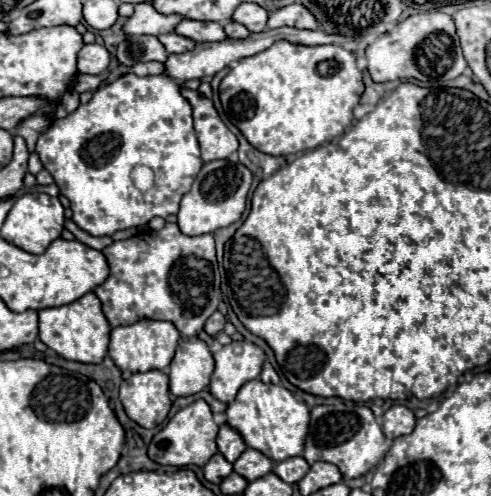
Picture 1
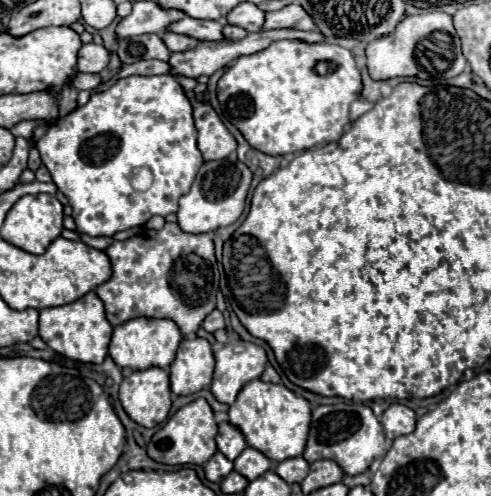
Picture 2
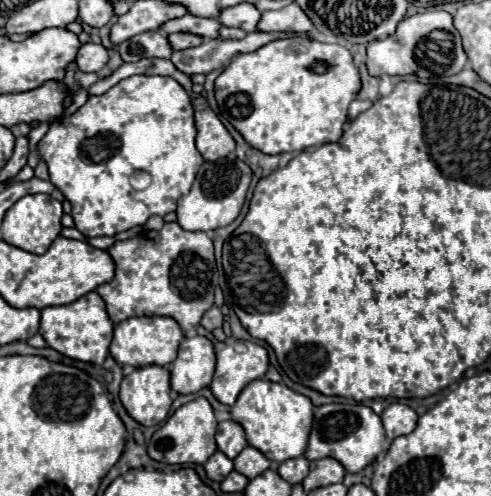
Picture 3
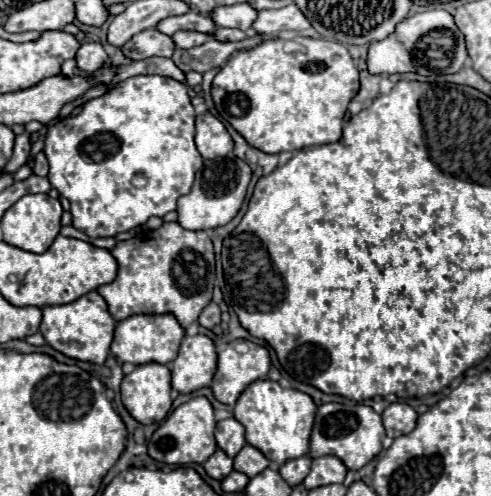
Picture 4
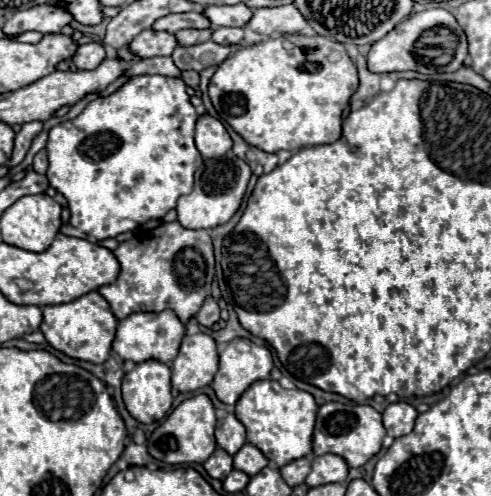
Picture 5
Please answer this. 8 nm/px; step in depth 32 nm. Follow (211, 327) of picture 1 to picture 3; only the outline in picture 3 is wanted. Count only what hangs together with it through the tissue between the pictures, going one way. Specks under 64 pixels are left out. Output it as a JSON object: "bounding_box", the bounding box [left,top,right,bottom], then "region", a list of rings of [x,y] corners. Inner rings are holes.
{"bounding_box":[200,306,222,330],"region":[[[212,306],[208,312],[204,312],[200,324],[206,328],[206,330],[214,330],[214,328],[220,328],[222,326],[222,312],[218,306]]]}

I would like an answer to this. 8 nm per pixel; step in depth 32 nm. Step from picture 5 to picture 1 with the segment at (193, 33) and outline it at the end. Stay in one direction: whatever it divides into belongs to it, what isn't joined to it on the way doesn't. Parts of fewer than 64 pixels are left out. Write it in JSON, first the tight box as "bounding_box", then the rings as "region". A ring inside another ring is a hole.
{"bounding_box":[158,32,196,54],"region":[[[170,32],[170,34],[164,34],[164,36],[158,36],[158,40],[166,46],[166,50],[170,54],[180,54],[180,52],[190,52],[196,42],[194,40],[188,40],[186,36],[180,36],[176,32]]]}

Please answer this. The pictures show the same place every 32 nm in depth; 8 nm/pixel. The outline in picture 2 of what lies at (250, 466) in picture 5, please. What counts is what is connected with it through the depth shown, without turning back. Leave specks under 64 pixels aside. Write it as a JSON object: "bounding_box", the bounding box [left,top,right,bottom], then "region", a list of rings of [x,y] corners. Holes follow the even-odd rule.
{"bounding_box":[234,448,270,480],"region":[[[246,448],[236,460],[234,460],[234,470],[238,472],[238,474],[242,474],[242,476],[246,476],[248,480],[254,480],[254,478],[258,478],[258,476],[262,476],[264,472],[268,472],[270,470],[270,460],[262,454],[262,452],[258,452],[256,448]]]}

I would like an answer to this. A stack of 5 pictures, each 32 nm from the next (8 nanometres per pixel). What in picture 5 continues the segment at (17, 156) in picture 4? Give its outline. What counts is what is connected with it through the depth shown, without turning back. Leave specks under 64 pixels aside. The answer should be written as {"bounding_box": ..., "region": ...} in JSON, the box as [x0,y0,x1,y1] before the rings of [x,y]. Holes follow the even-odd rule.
{"bounding_box":[10,122,44,168],"region":[[[28,122],[28,124],[22,124],[22,130],[16,134],[14,152],[12,152],[12,158],[10,158],[10,166],[12,166],[12,168],[24,160],[26,152],[30,150],[32,140],[40,134],[42,126],[44,126],[42,122]]]}

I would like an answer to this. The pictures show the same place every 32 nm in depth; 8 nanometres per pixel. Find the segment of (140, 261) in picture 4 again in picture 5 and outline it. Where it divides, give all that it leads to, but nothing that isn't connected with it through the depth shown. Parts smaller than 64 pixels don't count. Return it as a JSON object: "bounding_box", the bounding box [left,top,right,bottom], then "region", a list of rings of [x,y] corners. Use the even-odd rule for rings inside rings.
{"bounding_box":[98,222,214,322],"region":[[[168,222],[122,242],[114,254],[122,266],[120,276],[98,292],[108,300],[118,320],[132,312],[162,312],[170,308],[182,322],[188,322],[190,316],[198,314],[204,298],[210,296],[214,254],[208,230],[190,230],[180,222]]]}

